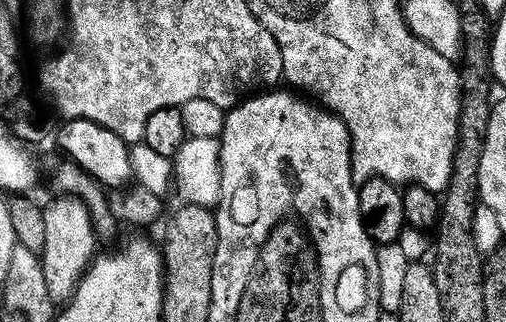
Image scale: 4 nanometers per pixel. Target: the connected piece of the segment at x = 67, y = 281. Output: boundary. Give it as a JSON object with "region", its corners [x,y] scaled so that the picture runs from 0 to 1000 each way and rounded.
{"region":[[[162,630],[154,634],[154,640],[148,640],[148,634],[111,640],[109,634],[109,646],[101,646],[101,658],[87,658],[93,671],[87,696],[97,696],[97,705],[91,708],[87,724],[87,761],[79,795],[85,820],[85,860],[93,870],[93,907],[101,907],[107,941],[128,944],[144,922],[146,907],[152,904],[152,888],[160,879],[162,863],[168,860],[176,817],[184,811],[188,780],[194,773],[190,764],[196,761],[196,742],[184,708],[184,674],[178,671],[174,646]]]}

